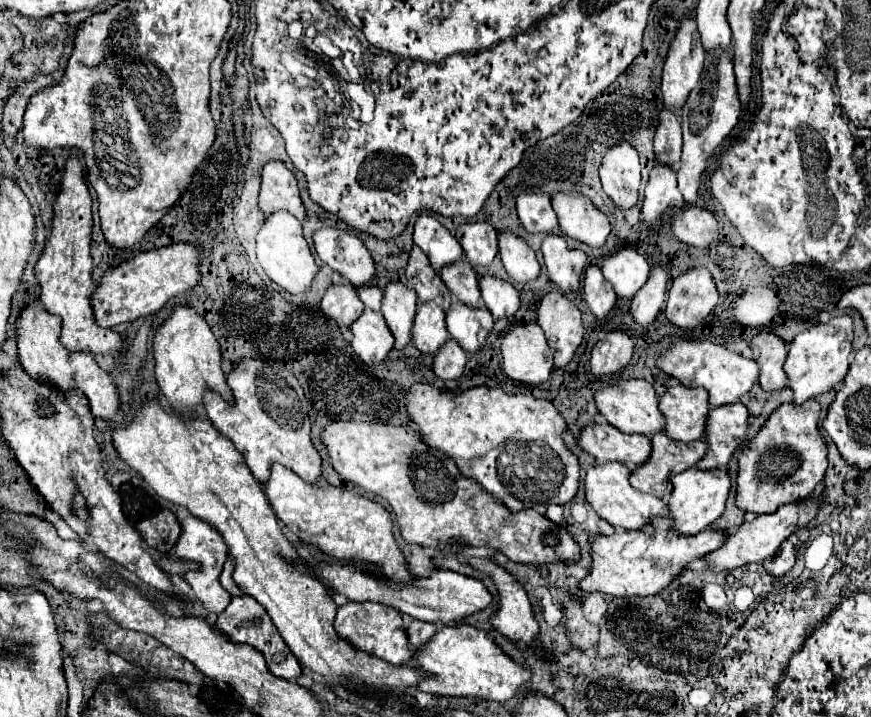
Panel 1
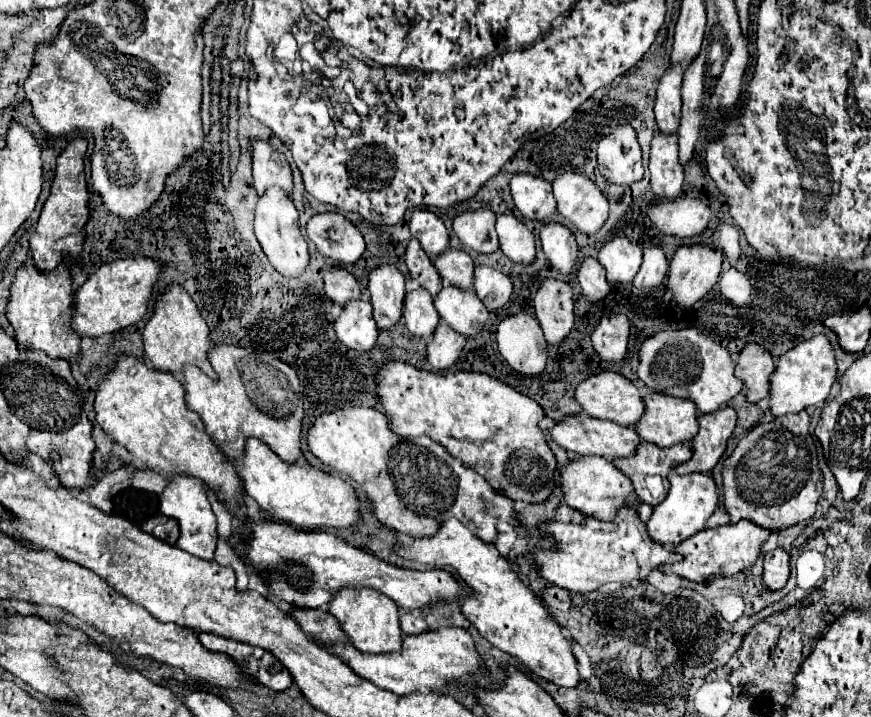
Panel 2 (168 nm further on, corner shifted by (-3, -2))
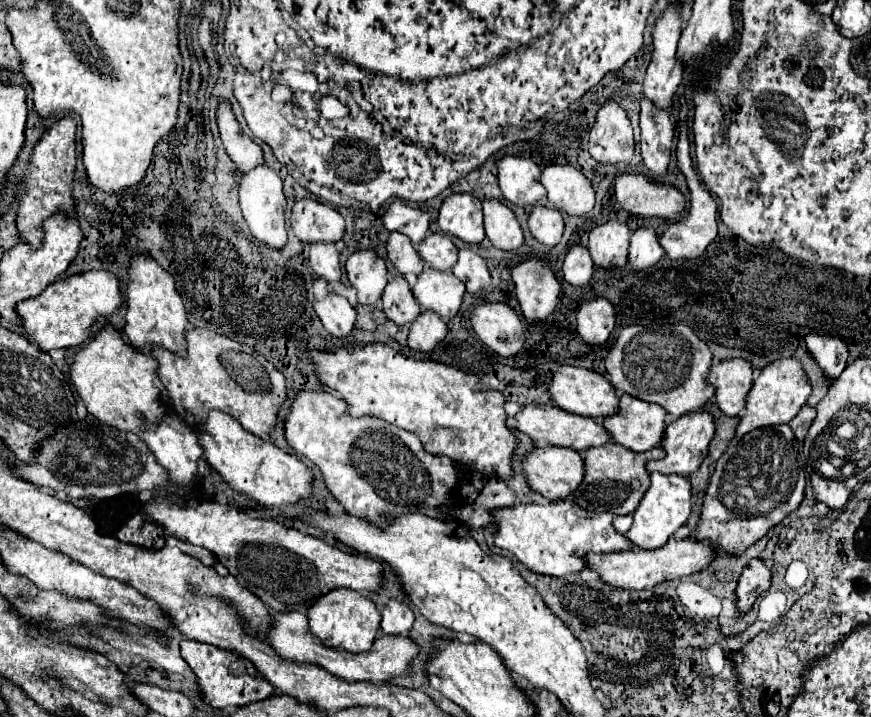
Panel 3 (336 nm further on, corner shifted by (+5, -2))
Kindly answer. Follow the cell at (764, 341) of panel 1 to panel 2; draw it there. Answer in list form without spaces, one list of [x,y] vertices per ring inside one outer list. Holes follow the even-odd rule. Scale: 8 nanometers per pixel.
[[[748,344],[736,362],[736,376],[744,382],[746,400],[756,404],[768,396],[768,376],[772,374],[774,358],[758,344]]]

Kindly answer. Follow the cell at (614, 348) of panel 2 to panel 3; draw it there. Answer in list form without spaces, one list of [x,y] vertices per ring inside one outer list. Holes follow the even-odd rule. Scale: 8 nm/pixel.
[[[596,298],[582,304],[578,312],[578,334],[586,344],[604,344],[616,324],[614,308],[608,300]]]

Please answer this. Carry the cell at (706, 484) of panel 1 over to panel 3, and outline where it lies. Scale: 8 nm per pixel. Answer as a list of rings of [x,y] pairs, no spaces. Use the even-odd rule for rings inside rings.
[[[652,472],[652,484],[648,488],[648,492],[644,494],[640,506],[636,508],[634,516],[634,524],[628,530],[628,540],[644,550],[654,550],[654,548],[662,548],[668,538],[688,522],[692,508],[694,508],[694,500],[692,500],[692,484],[688,480],[688,476],[678,476],[678,474],[660,474],[660,472]]]

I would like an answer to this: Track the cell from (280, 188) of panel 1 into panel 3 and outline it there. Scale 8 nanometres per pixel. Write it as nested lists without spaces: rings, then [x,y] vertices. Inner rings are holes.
[[[220,104],[216,116],[218,116],[220,138],[222,138],[222,144],[226,148],[226,154],[232,158],[232,162],[238,166],[238,170],[250,172],[252,168],[264,164],[262,148],[242,132],[242,128],[240,128],[238,120],[234,118],[230,106]]]

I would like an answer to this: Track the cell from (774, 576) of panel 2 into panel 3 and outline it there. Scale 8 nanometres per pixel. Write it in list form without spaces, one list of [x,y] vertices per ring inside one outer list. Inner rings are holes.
[[[754,558],[750,560],[750,564],[744,568],[740,580],[738,580],[738,610],[740,612],[748,612],[754,604],[754,600],[758,596],[762,596],[764,592],[768,592],[772,584],[772,572],[770,568],[764,564],[764,560]]]

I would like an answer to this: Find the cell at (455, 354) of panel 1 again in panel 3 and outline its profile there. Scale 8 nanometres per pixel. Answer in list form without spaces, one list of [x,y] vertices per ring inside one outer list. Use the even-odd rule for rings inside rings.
[[[422,312],[410,328],[408,346],[418,352],[432,352],[448,336],[448,326],[434,312]]]

